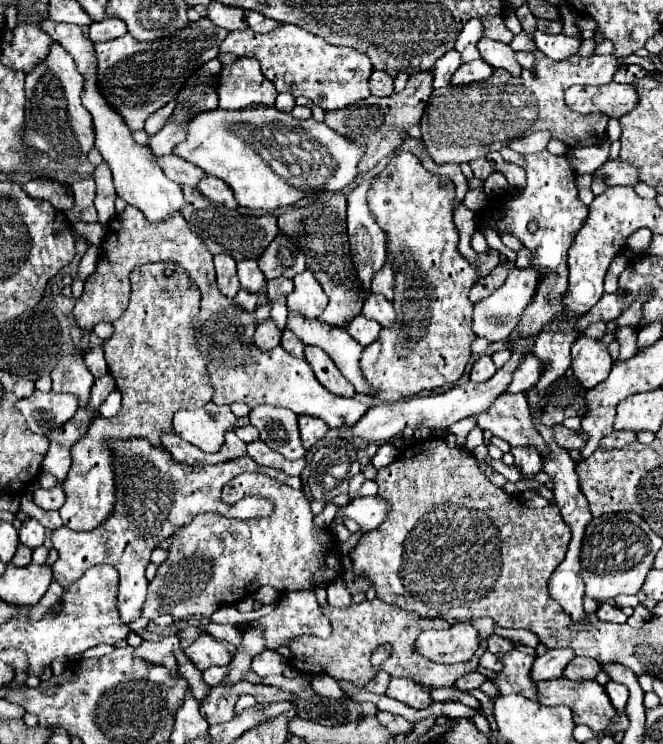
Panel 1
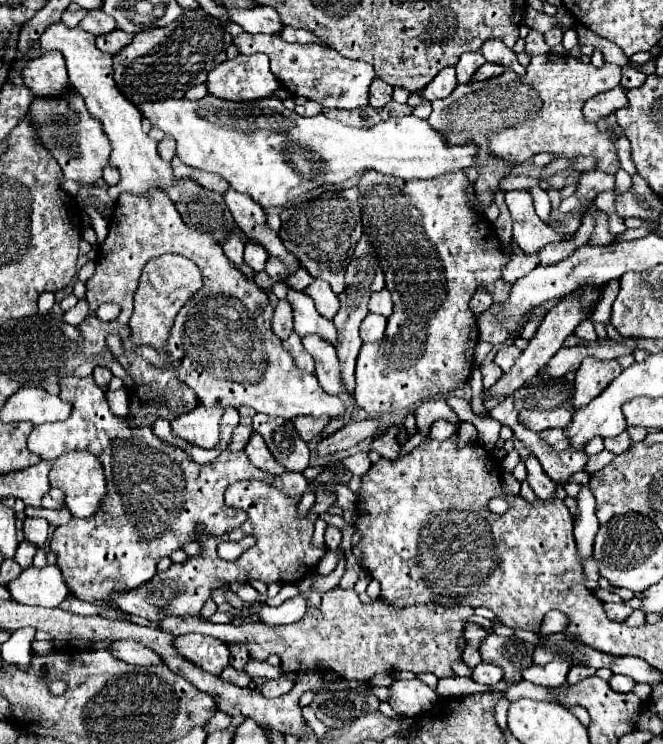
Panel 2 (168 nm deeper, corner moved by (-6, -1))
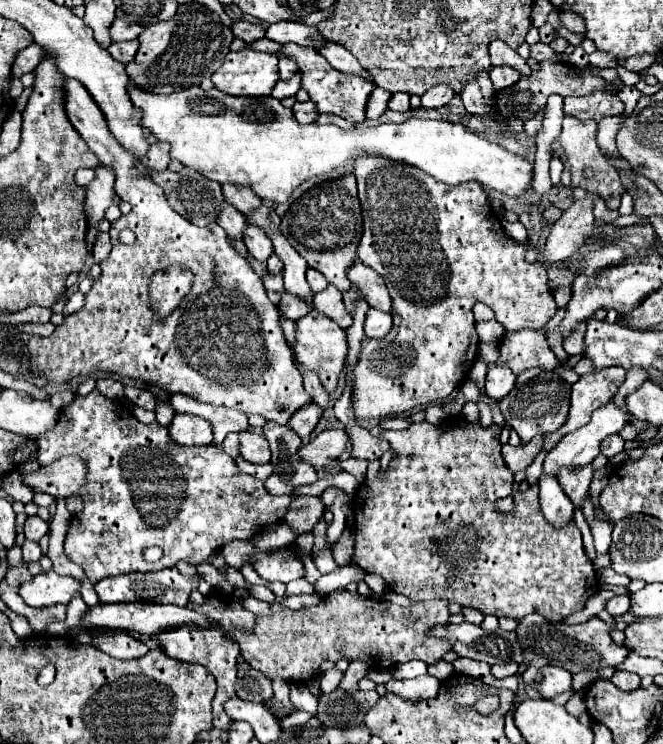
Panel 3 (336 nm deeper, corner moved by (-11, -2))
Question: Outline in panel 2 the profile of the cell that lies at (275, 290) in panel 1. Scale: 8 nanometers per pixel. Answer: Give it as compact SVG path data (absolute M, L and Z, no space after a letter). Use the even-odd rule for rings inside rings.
M298 268L292 276L288 276L286 280L284 280L292 290L304 290L310 282L312 282L312 276L306 272L306 268Z

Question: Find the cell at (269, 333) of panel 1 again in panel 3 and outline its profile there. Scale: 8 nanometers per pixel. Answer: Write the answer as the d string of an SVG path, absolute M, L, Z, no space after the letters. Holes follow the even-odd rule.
M283 291L281 295L281 303L279 303L279 311L289 317L291 321L297 321L299 317L307 315L311 309L307 309L305 301L299 301L299 297L291 297L291 293Z

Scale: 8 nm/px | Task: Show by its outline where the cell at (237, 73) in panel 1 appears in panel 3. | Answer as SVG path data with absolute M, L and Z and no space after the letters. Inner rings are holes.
M251 47L229 51L221 69L211 75L217 89L229 95L271 95L279 81L277 57Z

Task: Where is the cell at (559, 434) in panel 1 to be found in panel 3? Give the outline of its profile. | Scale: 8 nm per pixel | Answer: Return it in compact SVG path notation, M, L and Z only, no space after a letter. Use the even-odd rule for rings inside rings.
M543 435L533 437L529 443L519 445L519 447L511 447L509 443L503 445L503 457L505 457L507 467L513 473L525 471L531 465L531 461L535 459L535 455L541 451L541 447L543 447Z

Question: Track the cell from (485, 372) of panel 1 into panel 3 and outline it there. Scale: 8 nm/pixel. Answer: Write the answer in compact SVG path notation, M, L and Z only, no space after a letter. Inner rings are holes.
M491 365L487 371L487 381L485 381L485 393L499 401L503 399L511 389L515 387L515 375L509 367L499 367L499 365Z

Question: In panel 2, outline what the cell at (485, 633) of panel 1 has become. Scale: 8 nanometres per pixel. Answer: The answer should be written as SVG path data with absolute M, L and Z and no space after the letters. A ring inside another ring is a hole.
M334 588L322 596L320 610L308 610L306 616L294 624L286 626L264 626L262 622L246 622L242 626L234 624L212 624L202 618L192 616L166 616L160 620L160 628L164 632L170 632L174 636L180 634L206 634L214 636L228 646L234 644L246 644L250 658L254 660L266 660L268 654L278 654L282 658L282 670L286 672L316 672L320 670L332 670L342 680L348 682L370 682L374 674L378 672L396 672L396 670L410 670L414 674L430 672L438 678L456 678L452 664L462 660L464 650L464 626L468 624L468 618L472 616L470 606L456 606L456 608L444 608L440 604L424 604L424 606L408 606L408 608L394 608L382 600L374 600L370 604L360 602L358 594L354 590L340 590Z

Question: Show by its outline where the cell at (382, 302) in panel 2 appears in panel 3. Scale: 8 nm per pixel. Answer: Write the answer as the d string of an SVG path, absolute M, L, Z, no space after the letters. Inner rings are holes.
M355 259L353 265L347 269L347 277L359 289L359 293L371 307L375 307L379 311L387 311L387 313L391 311L391 297L387 293L385 281L379 273L375 273L371 267L367 267L359 259Z

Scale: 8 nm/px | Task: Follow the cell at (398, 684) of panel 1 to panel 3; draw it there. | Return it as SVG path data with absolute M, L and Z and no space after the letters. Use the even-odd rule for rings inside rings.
M421 675L415 679L391 679L387 685L387 691L397 693L409 701L421 701L421 699L433 699L435 693L439 691L439 681L431 675Z

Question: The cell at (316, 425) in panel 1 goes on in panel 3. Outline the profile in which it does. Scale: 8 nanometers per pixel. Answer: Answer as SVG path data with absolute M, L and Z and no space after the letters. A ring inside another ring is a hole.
M315 403L305 405L303 409L299 409L299 413L293 413L293 417L291 417L291 421L289 421L287 425L289 425L301 439L305 439L305 437L309 437L309 433L315 429L321 413L323 413L323 411L321 411Z

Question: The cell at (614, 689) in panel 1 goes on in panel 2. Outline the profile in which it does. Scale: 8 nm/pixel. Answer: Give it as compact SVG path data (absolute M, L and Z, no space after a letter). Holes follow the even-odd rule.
M612 676L610 678L610 686L614 688L614 692L628 694L634 688L634 680L630 680L630 676Z

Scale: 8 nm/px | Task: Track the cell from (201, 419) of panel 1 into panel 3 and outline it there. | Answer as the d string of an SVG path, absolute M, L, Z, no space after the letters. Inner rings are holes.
M175 413L169 435L179 445L211 445L213 443L213 429L207 425L205 419L187 415L187 413Z

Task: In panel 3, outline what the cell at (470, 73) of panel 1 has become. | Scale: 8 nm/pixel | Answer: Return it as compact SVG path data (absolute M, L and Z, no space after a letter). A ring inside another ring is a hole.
M493 67L489 73L495 89L507 89L511 85L515 85L515 81L519 81L521 73L511 69L511 67Z

